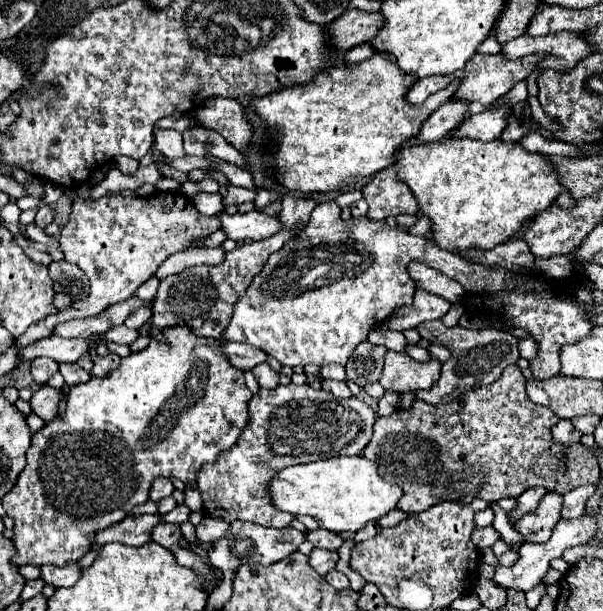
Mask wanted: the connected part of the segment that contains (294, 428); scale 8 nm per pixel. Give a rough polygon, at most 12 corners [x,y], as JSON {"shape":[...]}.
{"shape":[[309,385],[259,389],[203,465],[205,515],[289,527],[267,485],[359,455],[375,411]]}

